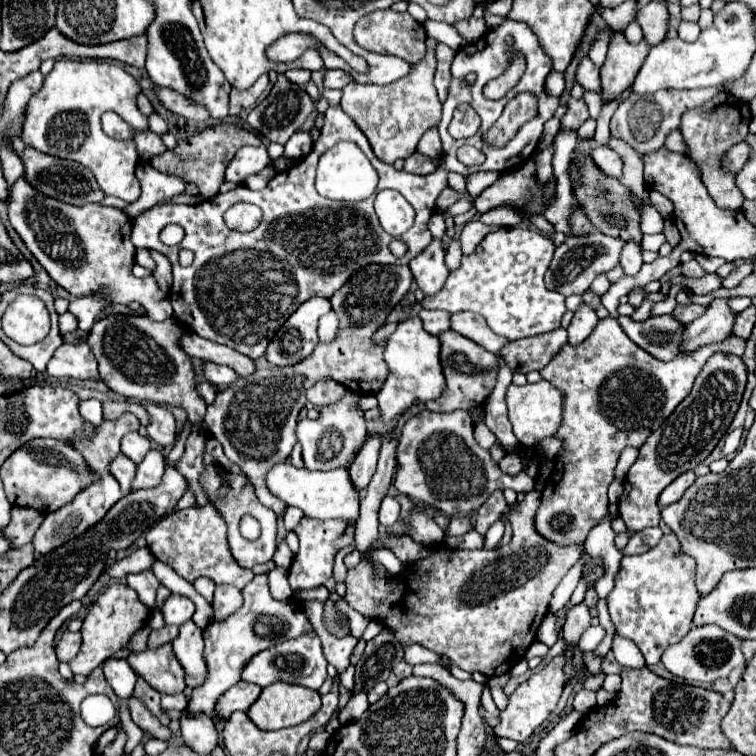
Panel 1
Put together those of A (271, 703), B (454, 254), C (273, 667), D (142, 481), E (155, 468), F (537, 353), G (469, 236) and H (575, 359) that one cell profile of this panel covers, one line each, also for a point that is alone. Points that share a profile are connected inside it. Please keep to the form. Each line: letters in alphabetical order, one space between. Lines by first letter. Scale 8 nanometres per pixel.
A
B
C
D E
F
G
H

